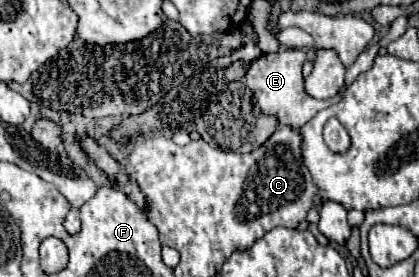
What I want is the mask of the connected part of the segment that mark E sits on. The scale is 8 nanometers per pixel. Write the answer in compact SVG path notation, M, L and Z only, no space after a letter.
M281 48L275 54L261 54L257 60L251 62L251 68L245 74L245 84L253 90L253 98L259 102L261 112L273 114L279 118L281 124L289 124L293 128L303 126L309 122L321 108L331 106L339 98L343 98L343 92L347 84L341 88L341 92L333 100L315 100L305 92L301 68L307 62L307 54L297 48Z

